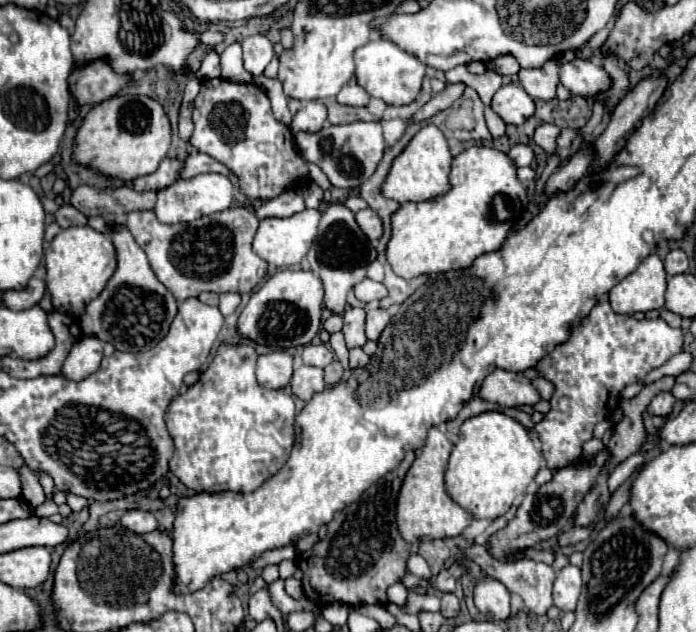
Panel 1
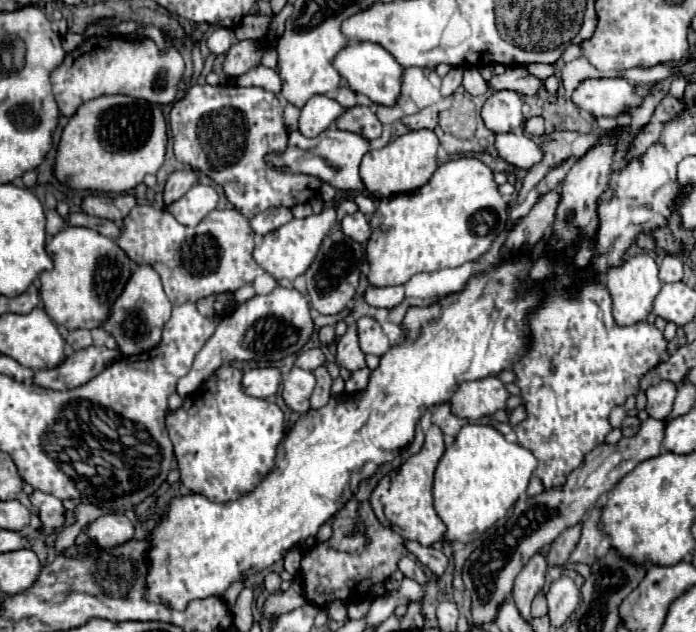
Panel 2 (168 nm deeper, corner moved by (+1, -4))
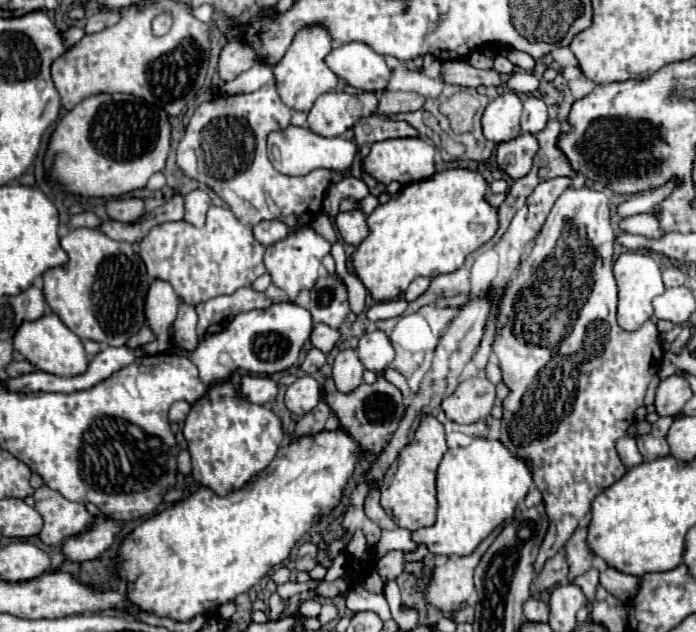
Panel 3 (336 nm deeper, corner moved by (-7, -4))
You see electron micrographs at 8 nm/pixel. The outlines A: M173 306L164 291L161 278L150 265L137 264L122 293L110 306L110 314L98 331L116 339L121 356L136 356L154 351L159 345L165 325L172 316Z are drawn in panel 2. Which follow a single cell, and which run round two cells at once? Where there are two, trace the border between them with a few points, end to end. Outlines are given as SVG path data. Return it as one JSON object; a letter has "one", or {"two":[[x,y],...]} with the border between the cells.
{"A":"one"}

